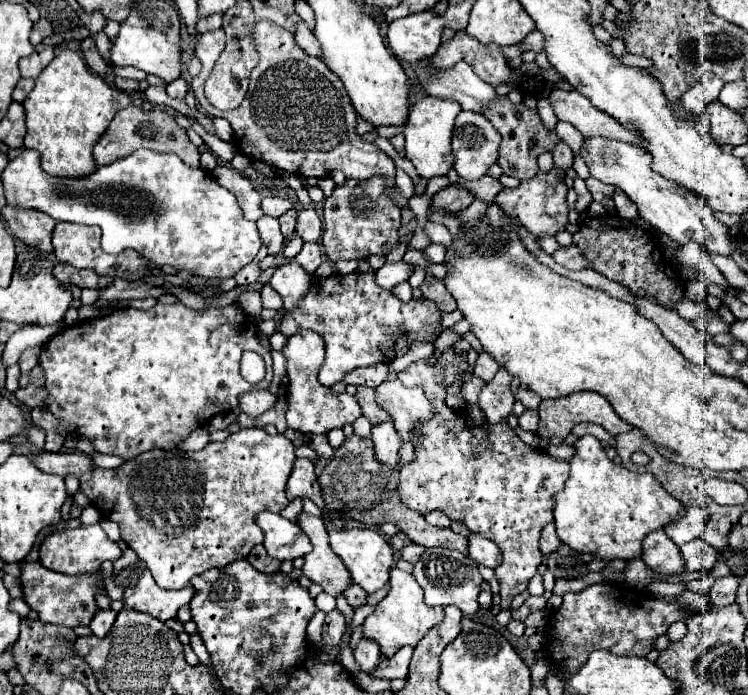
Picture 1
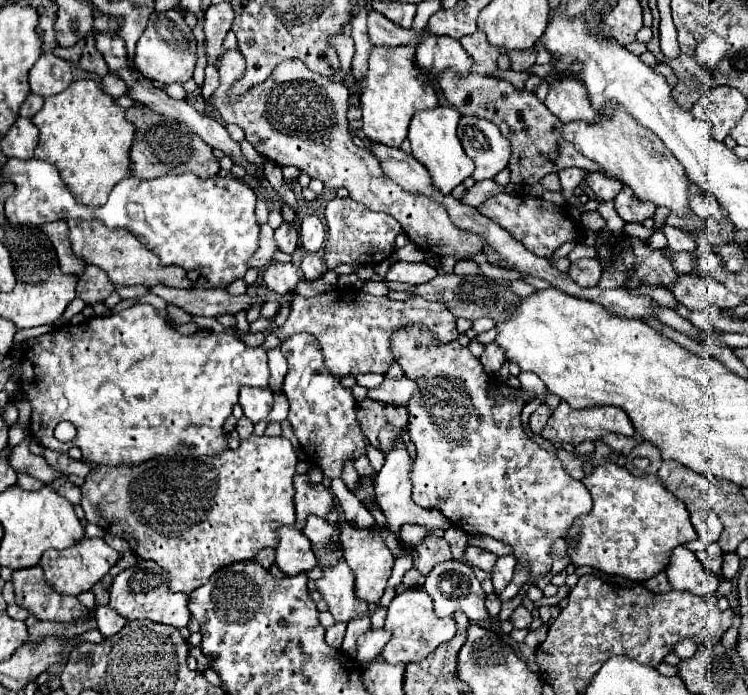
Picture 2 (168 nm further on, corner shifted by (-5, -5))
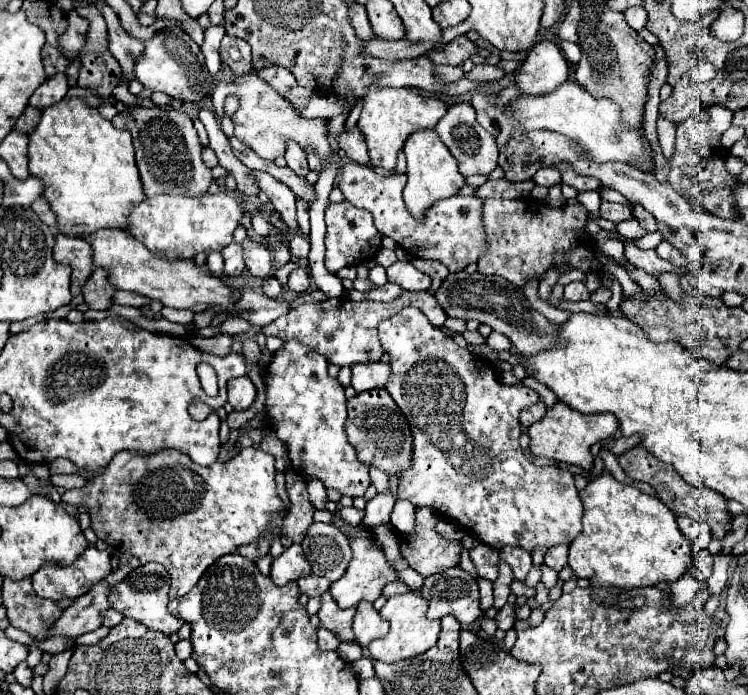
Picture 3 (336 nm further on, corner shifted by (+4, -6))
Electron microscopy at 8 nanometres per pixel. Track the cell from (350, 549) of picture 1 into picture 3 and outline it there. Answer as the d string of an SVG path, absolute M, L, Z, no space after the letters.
M358 537L350 543L352 551L354 551L354 557L346 569L346 573L334 581L330 585L330 593L332 593L332 599L340 605L340 609L346 609L346 607L356 607L360 601L374 601L380 597L382 589L396 581L396 571L392 569L392 565L386 561L384 557L384 551L372 541L372 539L364 539L364 537Z

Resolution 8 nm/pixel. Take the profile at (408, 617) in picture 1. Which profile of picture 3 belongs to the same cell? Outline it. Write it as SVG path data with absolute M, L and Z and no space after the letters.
M420 593L392 595L386 601L386 605L380 609L382 617L390 621L390 631L384 637L372 641L372 645L368 645L370 657L384 661L384 663L396 663L400 659L408 659L408 657L426 653L432 645L436 645L438 633L440 633L440 621L428 619L426 609L428 609L428 601Z

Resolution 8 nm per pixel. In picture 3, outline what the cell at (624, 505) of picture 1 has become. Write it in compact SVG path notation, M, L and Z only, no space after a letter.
M604 473L588 481L580 491L580 499L584 503L582 531L576 541L570 543L568 565L576 577L590 581L592 597L598 603L622 609L640 608L645 602L643 597L622 601L618 595L638 587L678 581L678 577L690 569L690 543L680 533L674 513L658 497L650 497L632 485L618 483L612 475Z

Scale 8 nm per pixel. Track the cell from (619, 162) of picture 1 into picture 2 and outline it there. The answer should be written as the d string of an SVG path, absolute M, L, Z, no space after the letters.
M617 112L615 118L601 116L601 124L593 126L571 122L563 126L563 136L577 148L577 152L597 162L607 176L617 178L627 188L631 188L633 198L641 202L653 202L657 208L669 208L669 212L679 218L687 218L693 214L685 170L681 168L677 158L671 156L671 152L667 152L665 146L649 130L641 128L629 114Z

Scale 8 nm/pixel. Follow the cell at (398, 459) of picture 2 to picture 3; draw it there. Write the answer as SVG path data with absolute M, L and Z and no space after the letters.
M378 493L372 501L366 503L366 517L364 517L364 525L368 527L376 527L376 525L384 525L390 523L390 513L394 507L394 497L392 493Z

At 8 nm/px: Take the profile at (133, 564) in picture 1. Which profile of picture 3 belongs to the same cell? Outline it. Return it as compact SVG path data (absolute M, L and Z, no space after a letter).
M146 563L146 565L140 565L136 571L132 571L124 581L120 581L110 591L108 601L124 617L136 619L136 621L140 621L142 625L146 625L152 631L160 631L160 633L172 635L184 625L184 621L168 613L168 609L166 609L166 605L168 605L168 589L170 589L168 571L160 563Z

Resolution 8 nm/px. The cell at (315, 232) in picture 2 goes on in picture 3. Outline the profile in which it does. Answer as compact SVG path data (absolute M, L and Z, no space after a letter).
M294 235L292 241L290 241L290 253L296 257L296 259L304 259L308 257L308 251L310 251L310 239L308 235Z

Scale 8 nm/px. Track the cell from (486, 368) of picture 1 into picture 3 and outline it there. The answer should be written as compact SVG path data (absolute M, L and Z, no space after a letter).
M492 331L492 333L488 335L488 345L490 345L492 349L496 349L496 351L512 349L512 343L510 343L502 333L496 333L496 331Z

